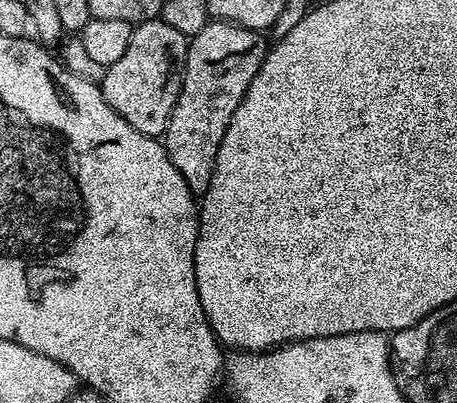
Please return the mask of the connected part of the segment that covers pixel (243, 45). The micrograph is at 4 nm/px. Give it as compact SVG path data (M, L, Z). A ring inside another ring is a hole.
M208 21L201 33L190 36L181 93L161 142L167 148L169 161L177 165L177 173L185 177L185 185L189 185L196 197L202 197L209 189L221 137L225 137L225 129L229 129L229 121L233 121L233 113L237 113L249 81L257 77L268 53L269 43L263 37L252 27L239 27L226 21Z

